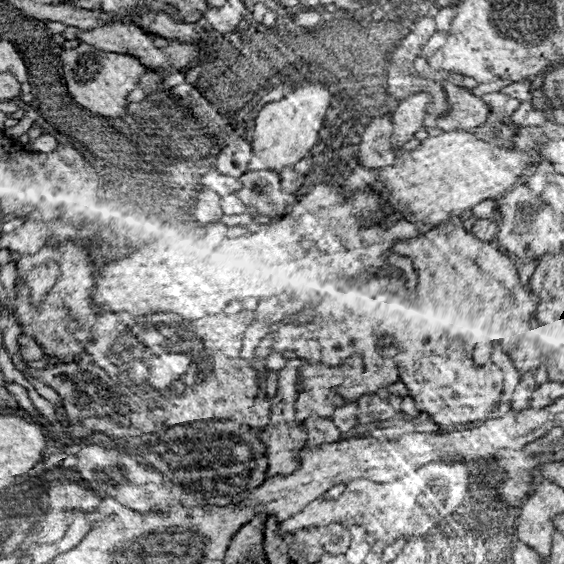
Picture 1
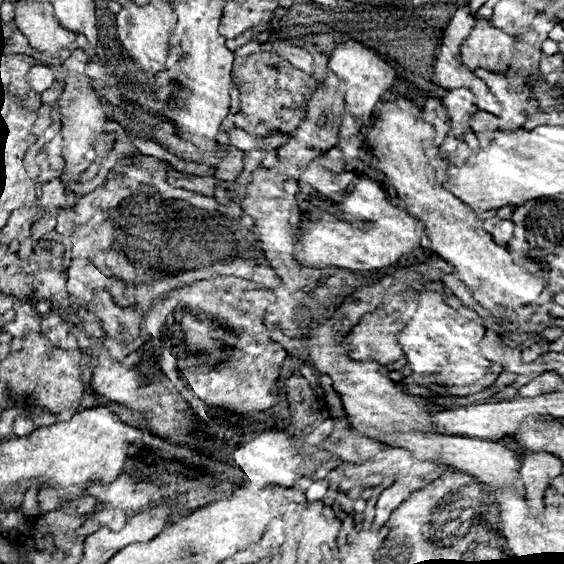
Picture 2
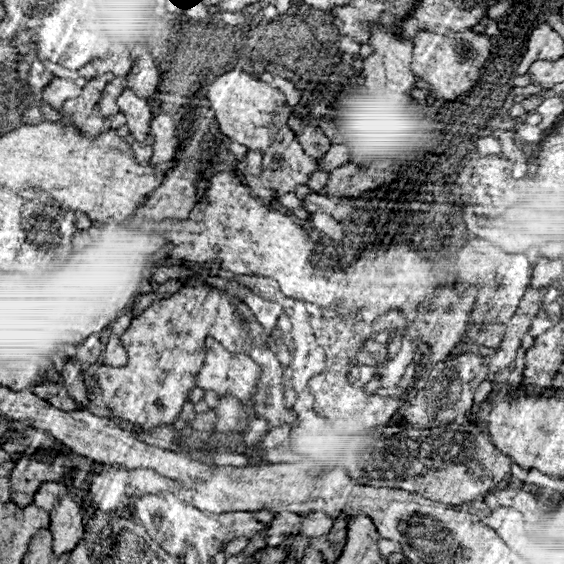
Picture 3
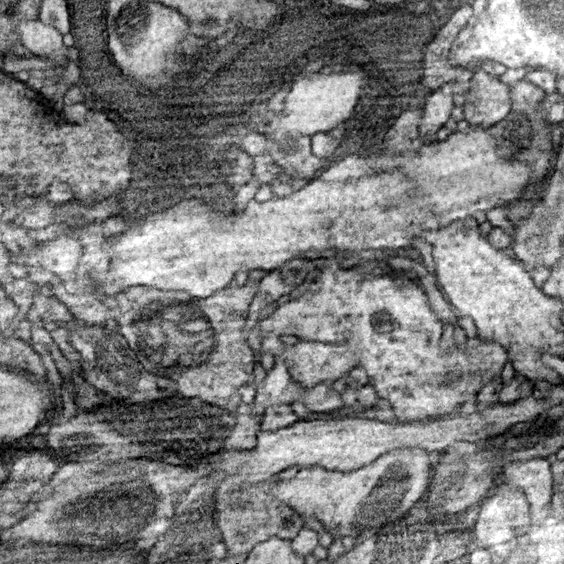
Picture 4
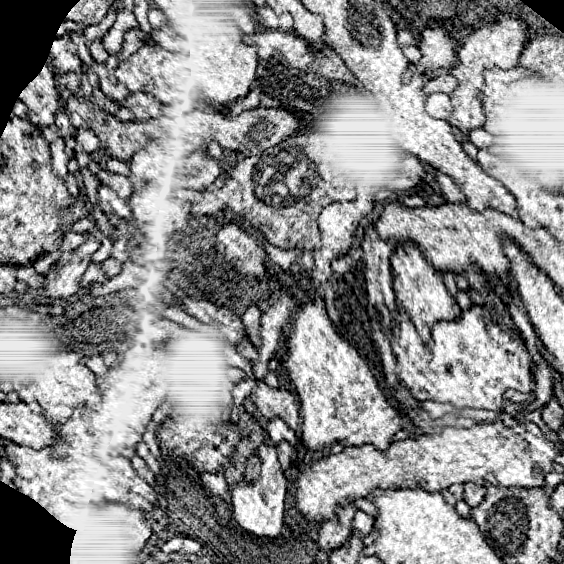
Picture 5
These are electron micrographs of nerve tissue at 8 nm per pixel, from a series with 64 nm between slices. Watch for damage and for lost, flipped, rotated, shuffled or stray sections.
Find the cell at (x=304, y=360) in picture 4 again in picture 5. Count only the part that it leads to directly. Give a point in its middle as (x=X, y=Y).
(x=418, y=290)

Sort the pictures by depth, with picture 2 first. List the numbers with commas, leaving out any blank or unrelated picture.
2, 5, 3, 1, 4

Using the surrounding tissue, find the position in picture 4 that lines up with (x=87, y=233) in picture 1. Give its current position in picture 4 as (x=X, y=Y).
(x=99, y=211)

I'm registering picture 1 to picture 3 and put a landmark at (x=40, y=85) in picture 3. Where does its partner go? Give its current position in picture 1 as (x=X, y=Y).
(x=522, y=96)

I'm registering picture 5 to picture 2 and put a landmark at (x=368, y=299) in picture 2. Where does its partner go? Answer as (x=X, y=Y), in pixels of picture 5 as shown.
(x=388, y=336)

